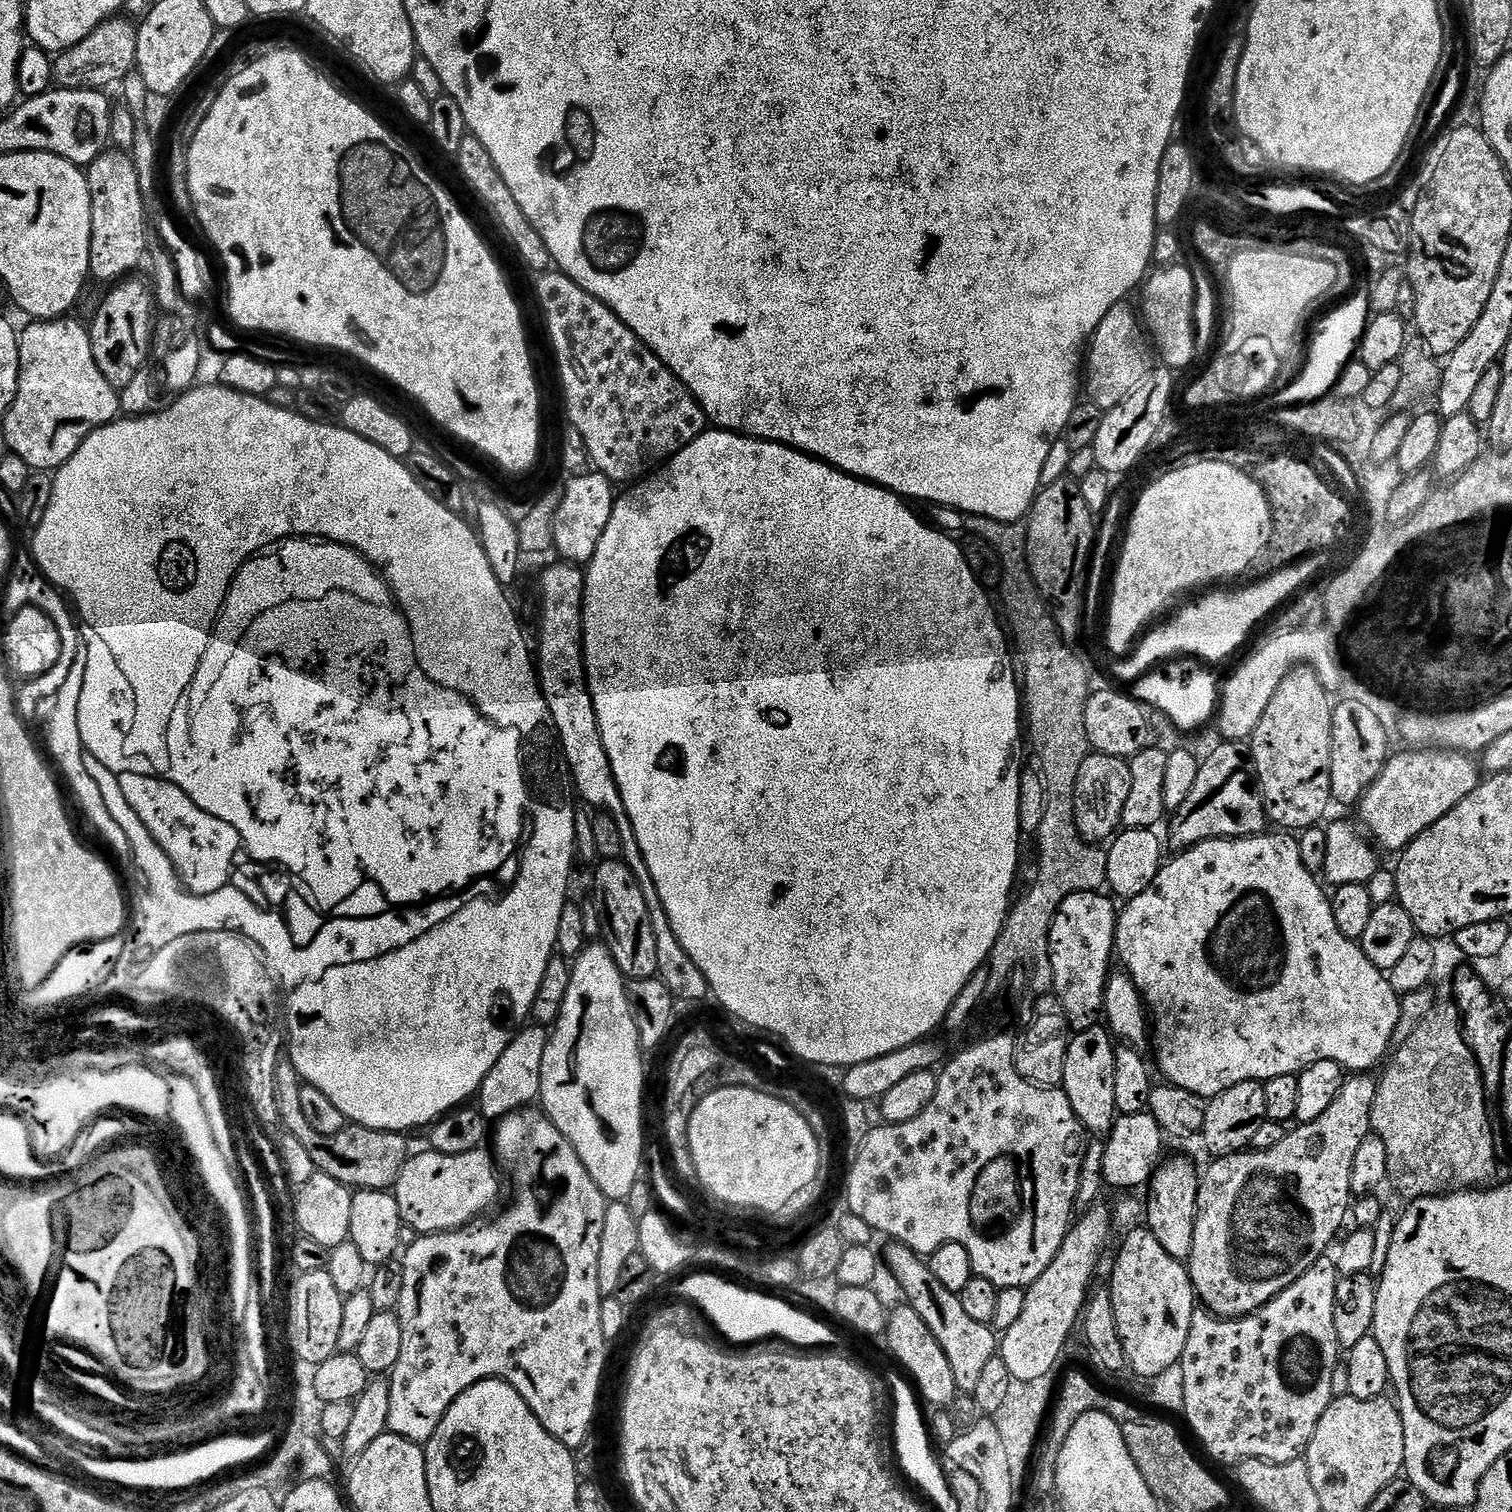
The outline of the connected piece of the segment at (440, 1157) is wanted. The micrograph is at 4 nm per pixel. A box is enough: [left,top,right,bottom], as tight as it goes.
[394,1147,501,1234]

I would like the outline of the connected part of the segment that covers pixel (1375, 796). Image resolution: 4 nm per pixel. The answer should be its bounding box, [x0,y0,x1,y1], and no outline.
[1358,750,1482,854]

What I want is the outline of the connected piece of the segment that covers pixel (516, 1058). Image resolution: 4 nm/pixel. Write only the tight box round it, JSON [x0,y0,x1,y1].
[478,1026,549,1122]

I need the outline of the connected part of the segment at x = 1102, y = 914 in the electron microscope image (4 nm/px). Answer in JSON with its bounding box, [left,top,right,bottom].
[1048,892,1117,1033]

